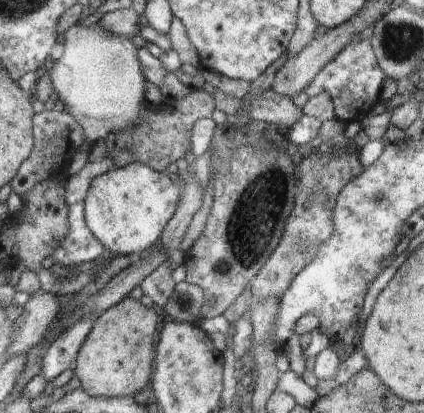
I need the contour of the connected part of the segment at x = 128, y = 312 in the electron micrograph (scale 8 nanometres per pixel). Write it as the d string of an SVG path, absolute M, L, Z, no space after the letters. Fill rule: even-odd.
M128 296L92 321L91 334L80 349L74 376L90 396L135 397L148 383L154 363L156 315L139 300Z

